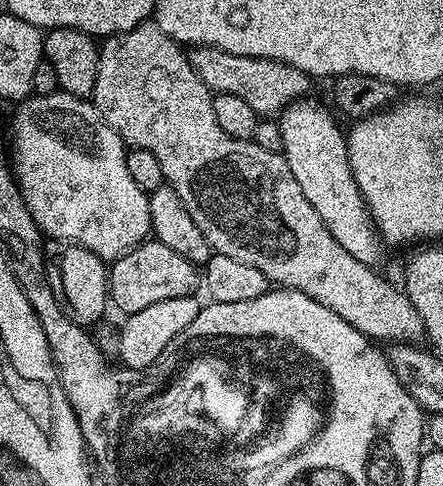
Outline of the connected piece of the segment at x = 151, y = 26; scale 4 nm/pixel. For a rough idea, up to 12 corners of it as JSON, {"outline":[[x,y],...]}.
{"outline":[[156,21],[91,96],[216,254],[385,345],[423,317],[355,261],[280,150],[223,133]]}

